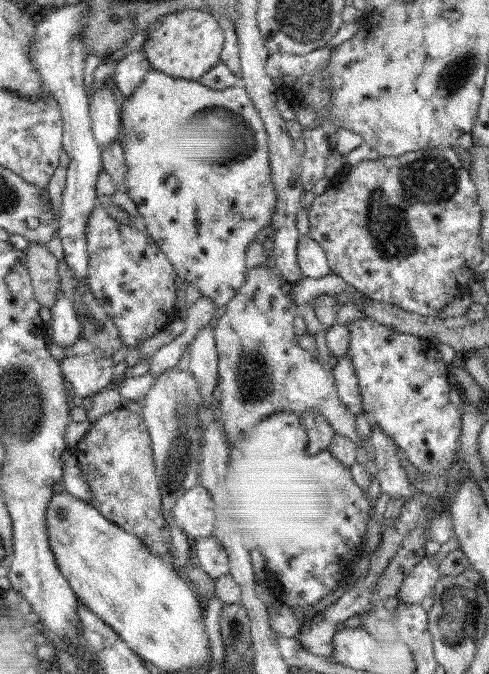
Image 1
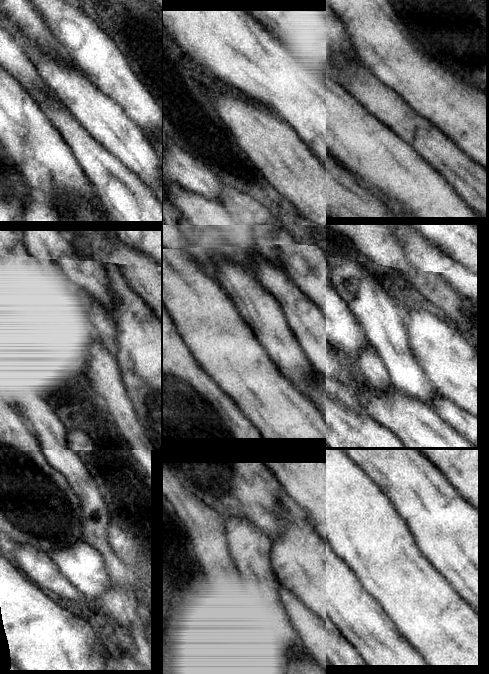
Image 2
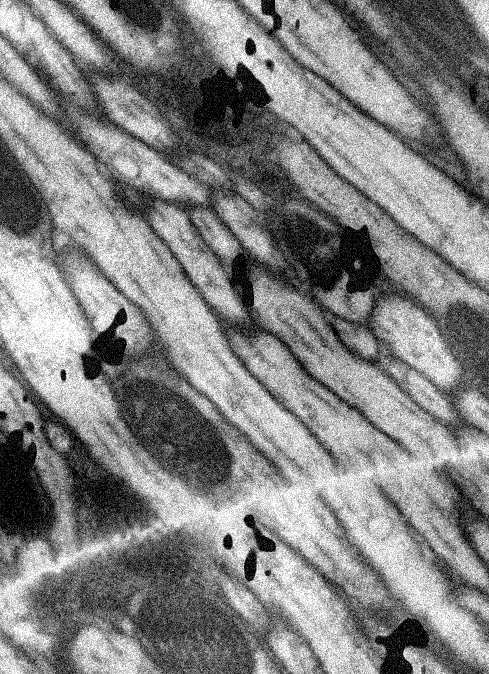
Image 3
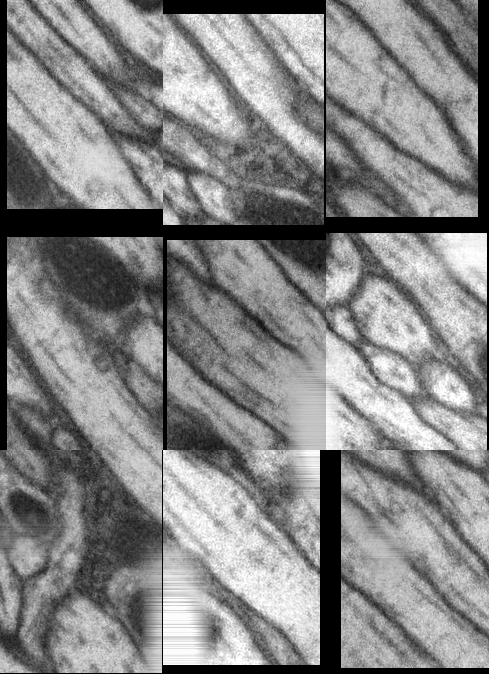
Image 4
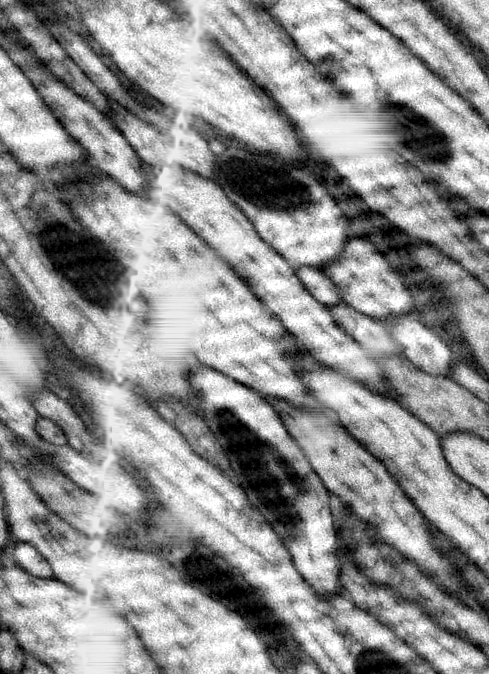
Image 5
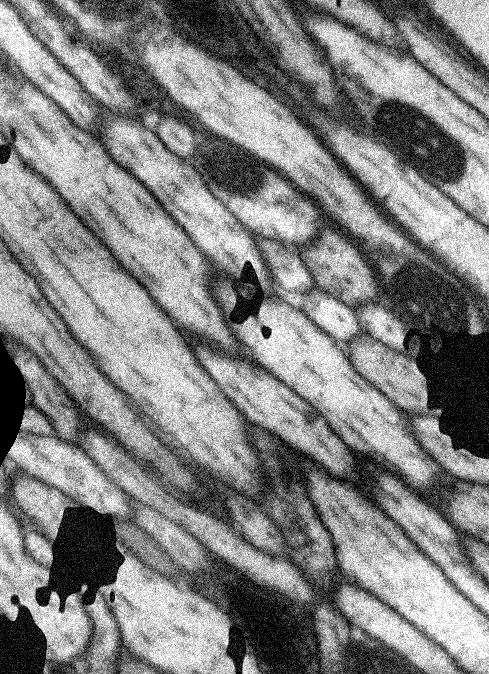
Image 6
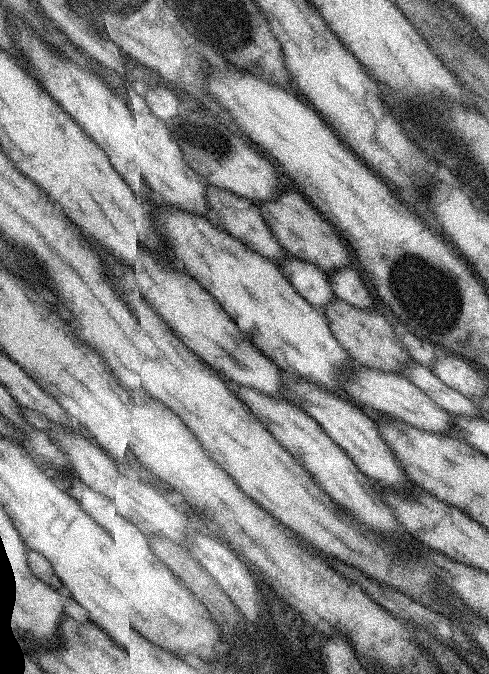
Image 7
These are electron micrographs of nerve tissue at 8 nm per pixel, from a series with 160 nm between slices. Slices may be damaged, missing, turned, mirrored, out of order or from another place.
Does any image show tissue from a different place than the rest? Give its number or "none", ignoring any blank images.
1

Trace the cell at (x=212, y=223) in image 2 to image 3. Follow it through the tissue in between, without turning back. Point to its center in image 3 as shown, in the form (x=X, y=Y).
(x=131, y=163)

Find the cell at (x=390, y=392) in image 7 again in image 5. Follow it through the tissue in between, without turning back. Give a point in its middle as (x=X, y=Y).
(x=479, y=461)

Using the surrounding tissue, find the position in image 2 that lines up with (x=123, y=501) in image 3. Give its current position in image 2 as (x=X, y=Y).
(x=128, y=496)

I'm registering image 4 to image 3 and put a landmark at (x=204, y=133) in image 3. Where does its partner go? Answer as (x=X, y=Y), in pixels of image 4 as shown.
(x=208, y=145)

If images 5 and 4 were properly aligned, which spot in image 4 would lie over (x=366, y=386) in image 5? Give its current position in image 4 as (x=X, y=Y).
(x=362, y=400)

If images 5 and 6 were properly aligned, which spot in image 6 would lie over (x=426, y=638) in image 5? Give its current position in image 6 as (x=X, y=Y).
(x=425, y=644)

